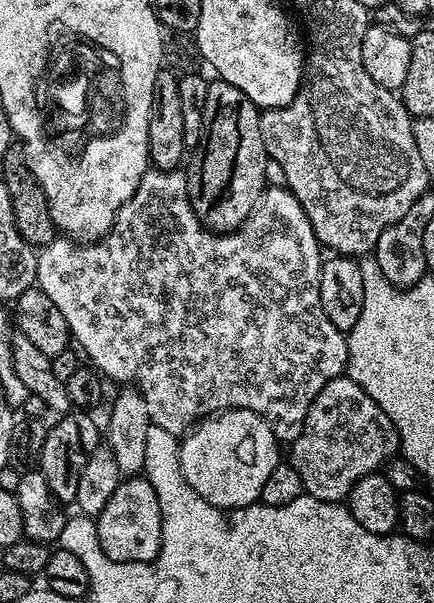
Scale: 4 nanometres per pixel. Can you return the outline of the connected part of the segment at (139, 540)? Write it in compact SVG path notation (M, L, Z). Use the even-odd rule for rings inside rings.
M128 476L116 487L102 513L95 517L97 540L104 555L120 563L149 563L162 545L162 510L158 494L144 476Z

